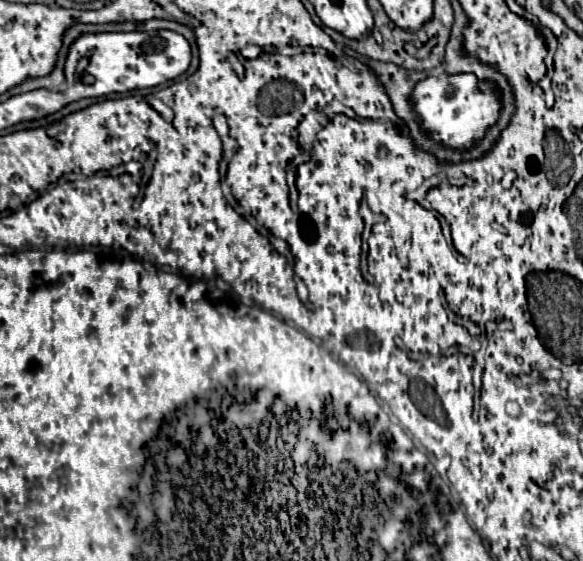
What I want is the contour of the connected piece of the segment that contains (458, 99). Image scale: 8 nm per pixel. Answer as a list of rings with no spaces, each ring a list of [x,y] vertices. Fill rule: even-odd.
[[[430,75],[414,87],[412,99],[424,131],[454,149],[468,149],[472,141],[478,141],[486,127],[496,123],[500,111],[500,101],[492,85],[480,83],[474,75]]]

